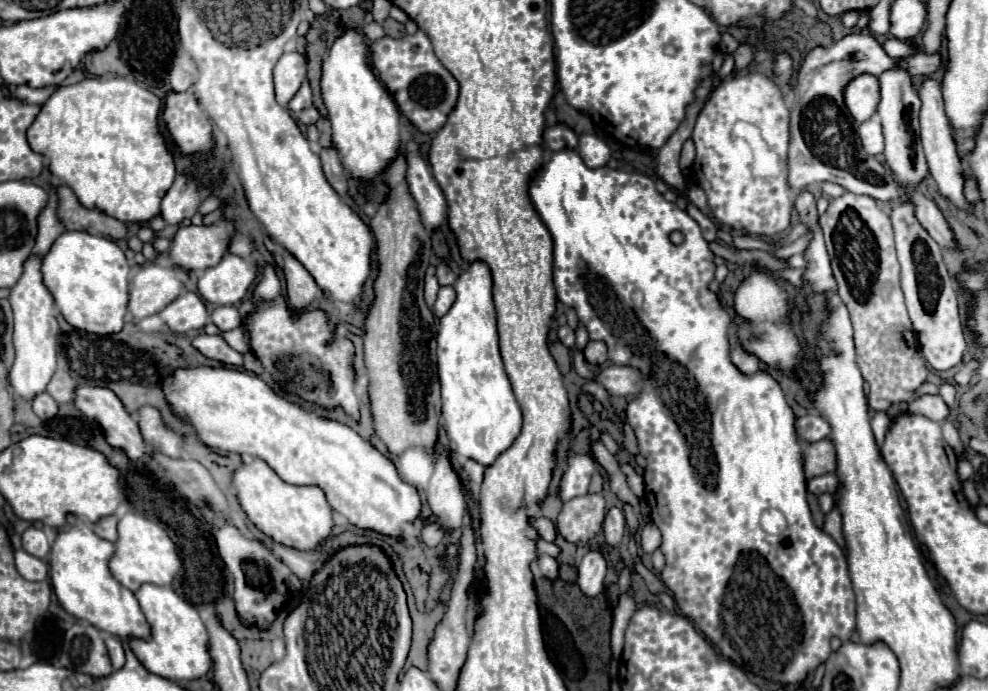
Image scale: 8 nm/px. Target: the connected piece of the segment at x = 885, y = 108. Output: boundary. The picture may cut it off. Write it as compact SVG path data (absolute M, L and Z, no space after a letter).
M902 66L886 70L880 76L880 92L882 92L882 100L878 104L878 114L882 120L882 132L886 142L886 150L884 150L886 166L892 170L896 182L908 188L916 188L928 176L928 164L920 144L920 124L918 124L920 98L912 86L912 74Z

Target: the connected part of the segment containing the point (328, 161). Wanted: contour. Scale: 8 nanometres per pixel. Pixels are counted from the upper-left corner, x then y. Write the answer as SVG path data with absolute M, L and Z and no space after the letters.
M320 148L320 160L322 160L326 180L340 196L344 196L348 192L348 180L344 174L344 166L338 158L338 152L334 148Z

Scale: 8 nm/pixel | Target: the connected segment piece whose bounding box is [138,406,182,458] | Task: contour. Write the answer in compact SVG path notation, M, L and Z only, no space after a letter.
M152 406L140 408L138 426L140 426L140 434L144 434L144 442L148 442L148 446L152 446L154 450L158 450L170 458L180 458L182 438L164 426L160 412L156 408L152 408Z

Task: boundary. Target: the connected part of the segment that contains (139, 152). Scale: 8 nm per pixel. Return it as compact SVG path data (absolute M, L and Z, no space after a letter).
M118 76L84 78L70 86L58 86L50 94L28 128L28 142L34 152L48 158L50 172L74 190L82 206L98 208L120 222L144 224L160 214L160 200L176 176L174 158L158 132L160 110L162 100L136 82Z

